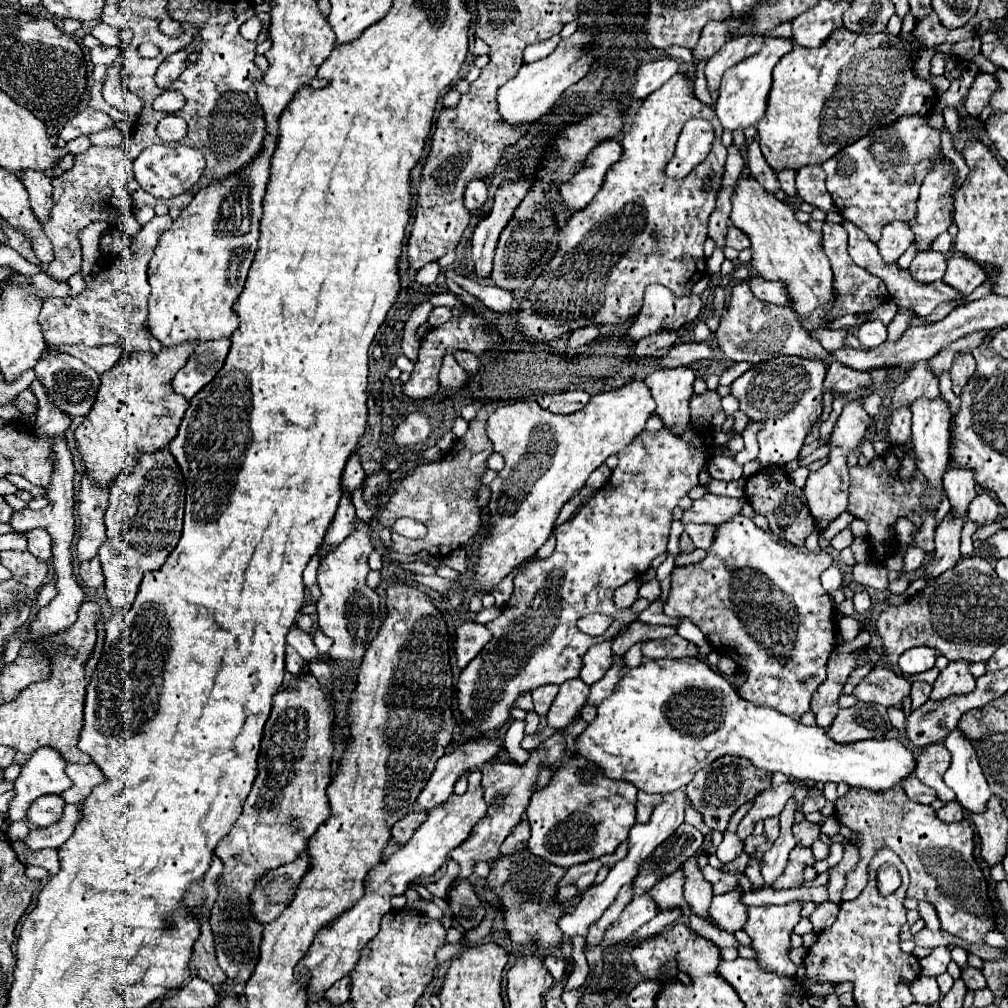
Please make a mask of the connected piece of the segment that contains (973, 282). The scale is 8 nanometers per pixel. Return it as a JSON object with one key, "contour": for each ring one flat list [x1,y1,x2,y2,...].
{"contour":[[953,255,951,259,947,259,947,273,943,277,943,283,959,289,963,295,967,295,965,291,973,291,977,289,981,283,987,281,985,271,969,259,963,259,963,255]]}

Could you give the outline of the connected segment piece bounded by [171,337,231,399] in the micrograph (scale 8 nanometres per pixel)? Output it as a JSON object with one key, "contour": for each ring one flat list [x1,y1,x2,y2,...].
{"contour":[[227,337,221,341,201,341,193,355,187,359,187,365,173,377,173,391,185,399,191,399,195,393,199,393,223,367,229,345,231,341]]}

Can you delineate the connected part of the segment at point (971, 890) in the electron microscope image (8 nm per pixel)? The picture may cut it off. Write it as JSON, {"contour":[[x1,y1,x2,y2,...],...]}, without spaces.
{"contour":[[899,785,883,793,853,787,837,799,835,817,859,835,857,841,849,839,849,843,853,843,859,851,859,863,869,865,879,847,889,847,901,857,911,877,905,895,931,903,943,931,969,943,983,943,983,935,995,929,993,905,987,895,989,885,973,857,973,827,967,819,943,823,931,805,909,801]]}

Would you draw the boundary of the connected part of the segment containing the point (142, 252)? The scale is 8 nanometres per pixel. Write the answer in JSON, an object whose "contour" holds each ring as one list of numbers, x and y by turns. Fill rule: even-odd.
{"contour":[[155,215,147,225,141,227,137,233,131,253,127,261,103,265,99,277,87,285,87,289,79,297,53,297,46,299,39,315,39,323,43,327,45,343,51,345,73,345,85,343,89,347,99,345,119,345,127,351,151,351,145,321,147,321,147,297,149,297,149,283,147,283,147,263,153,255,159,235,169,229,173,219,169,215,159,217]]}

